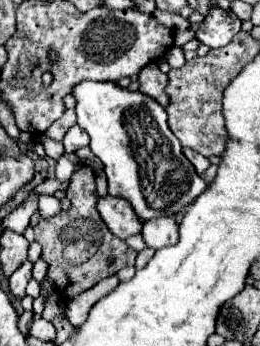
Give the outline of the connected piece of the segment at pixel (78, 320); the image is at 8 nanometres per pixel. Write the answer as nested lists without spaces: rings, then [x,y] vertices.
[[[109,276],[109,278],[103,278],[101,282],[97,282],[95,286],[91,286],[89,290],[77,294],[75,298],[67,300],[67,304],[65,304],[65,316],[67,316],[67,320],[73,326],[81,326],[87,320],[87,314],[93,308],[93,304],[97,300],[101,300],[103,296],[107,296],[109,292],[113,292],[117,288],[117,284],[119,284],[117,276]]]

